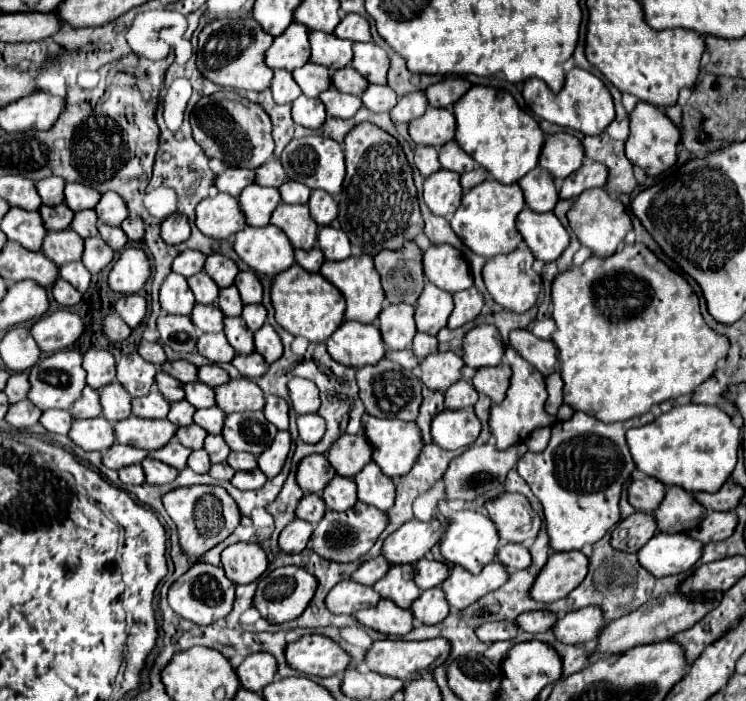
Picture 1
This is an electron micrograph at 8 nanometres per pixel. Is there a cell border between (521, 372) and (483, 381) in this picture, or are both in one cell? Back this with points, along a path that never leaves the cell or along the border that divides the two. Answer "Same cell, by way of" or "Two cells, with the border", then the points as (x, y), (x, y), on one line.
Two cells, with the border (493, 403), (500, 403), (504, 399), (504, 396), (506, 395), (508, 388), (510, 387), (512, 369), (506, 361), (503, 361)

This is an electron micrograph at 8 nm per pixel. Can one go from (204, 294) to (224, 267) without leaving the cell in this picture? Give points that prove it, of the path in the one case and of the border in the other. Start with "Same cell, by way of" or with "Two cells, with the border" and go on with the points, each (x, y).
Two cells, with the border (203, 271), (206, 274), (208, 274), (208, 276), (214, 282), (216, 282), (216, 284), (221, 289)

